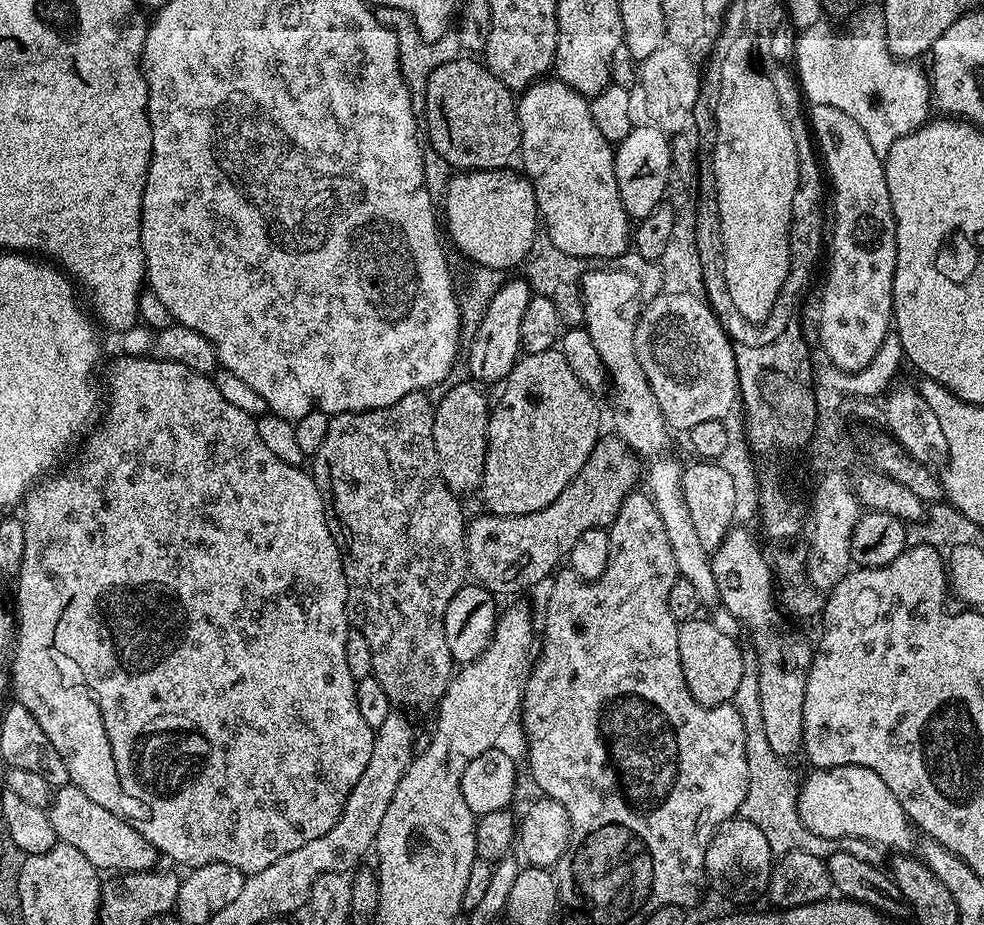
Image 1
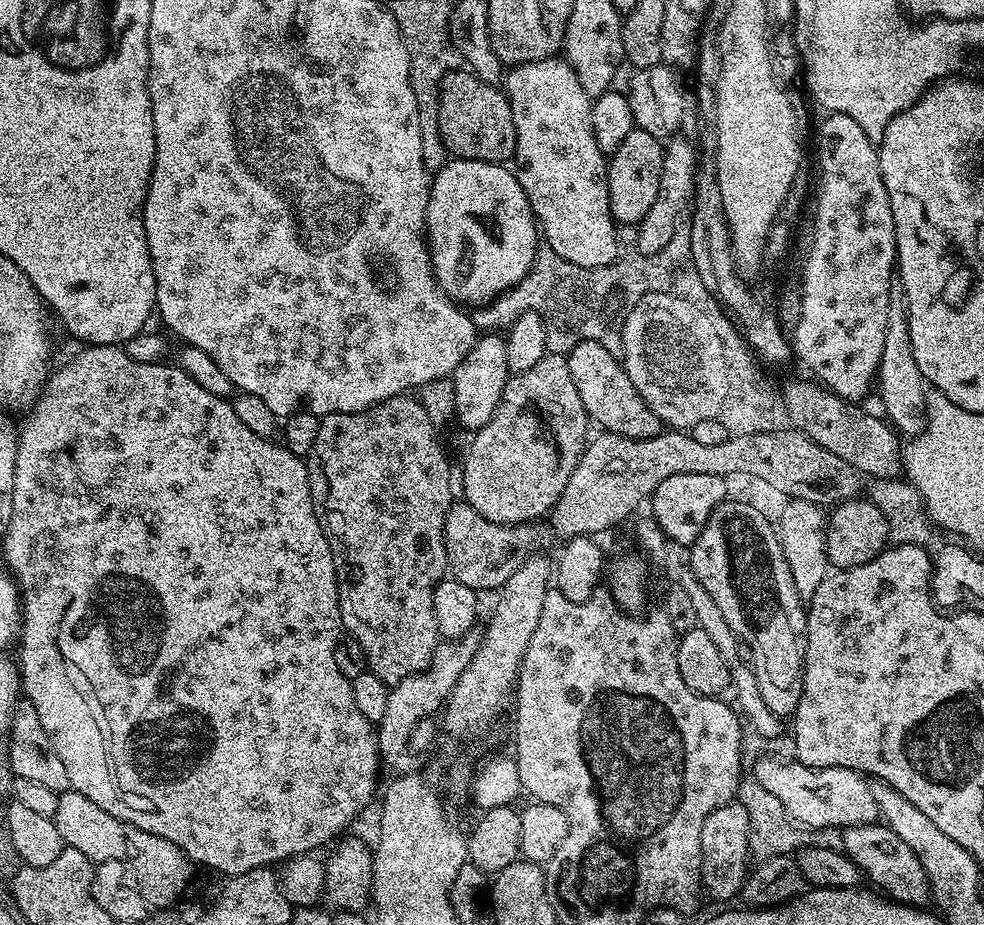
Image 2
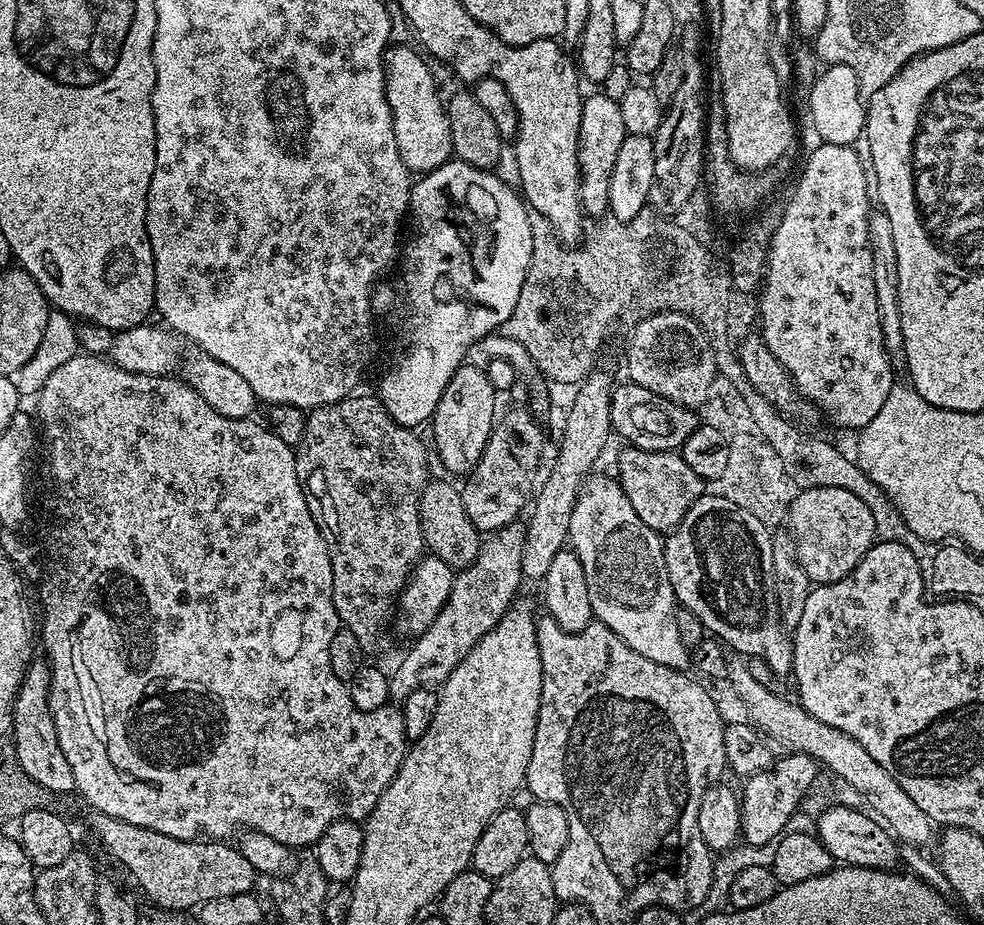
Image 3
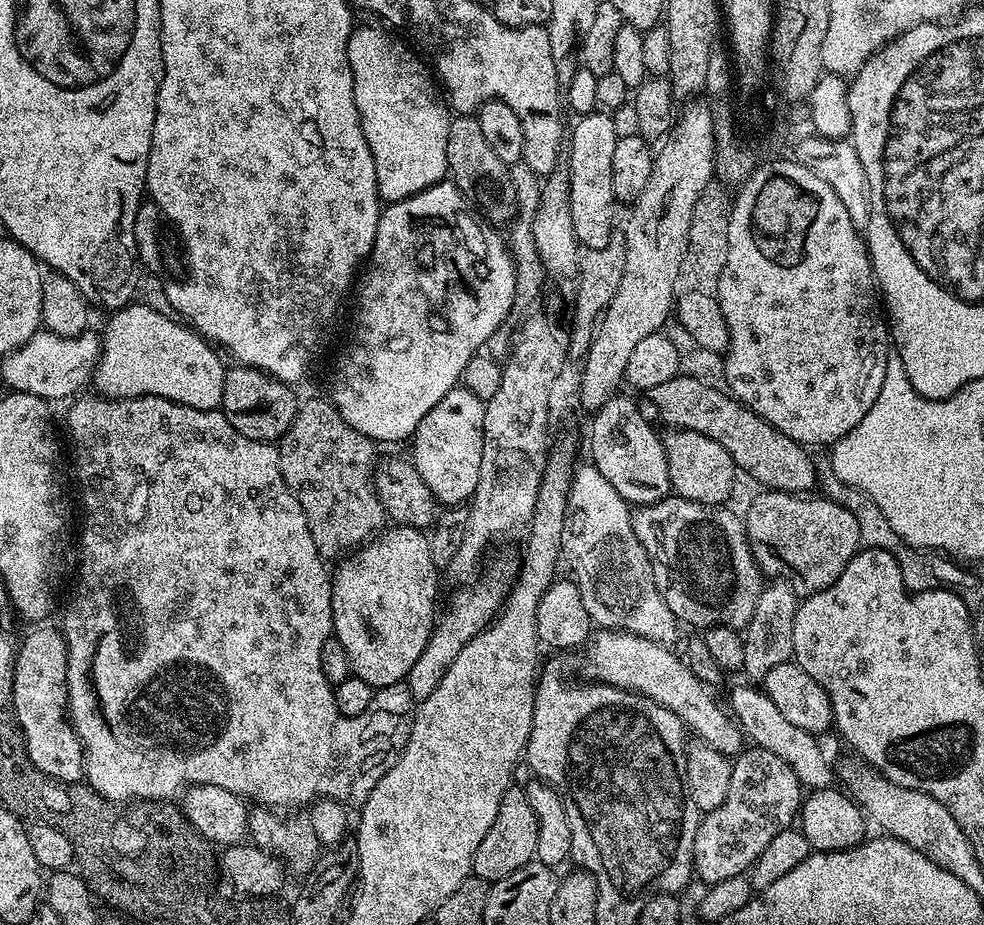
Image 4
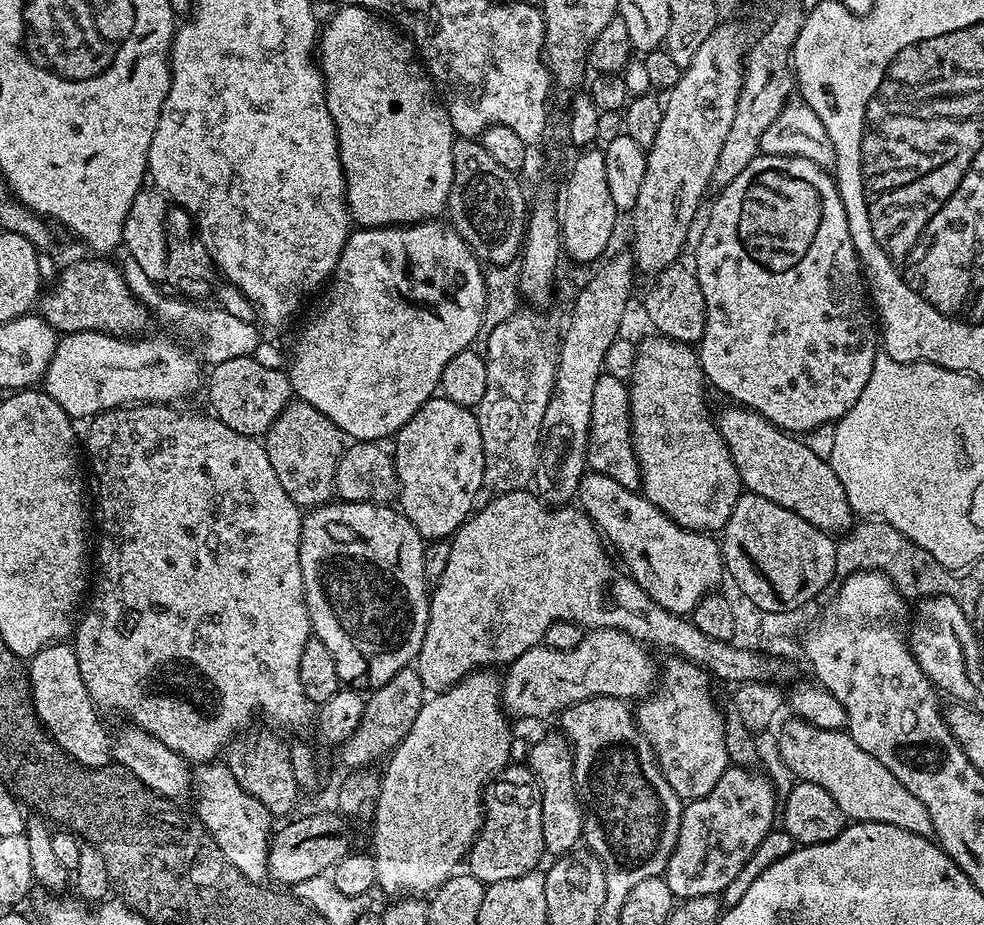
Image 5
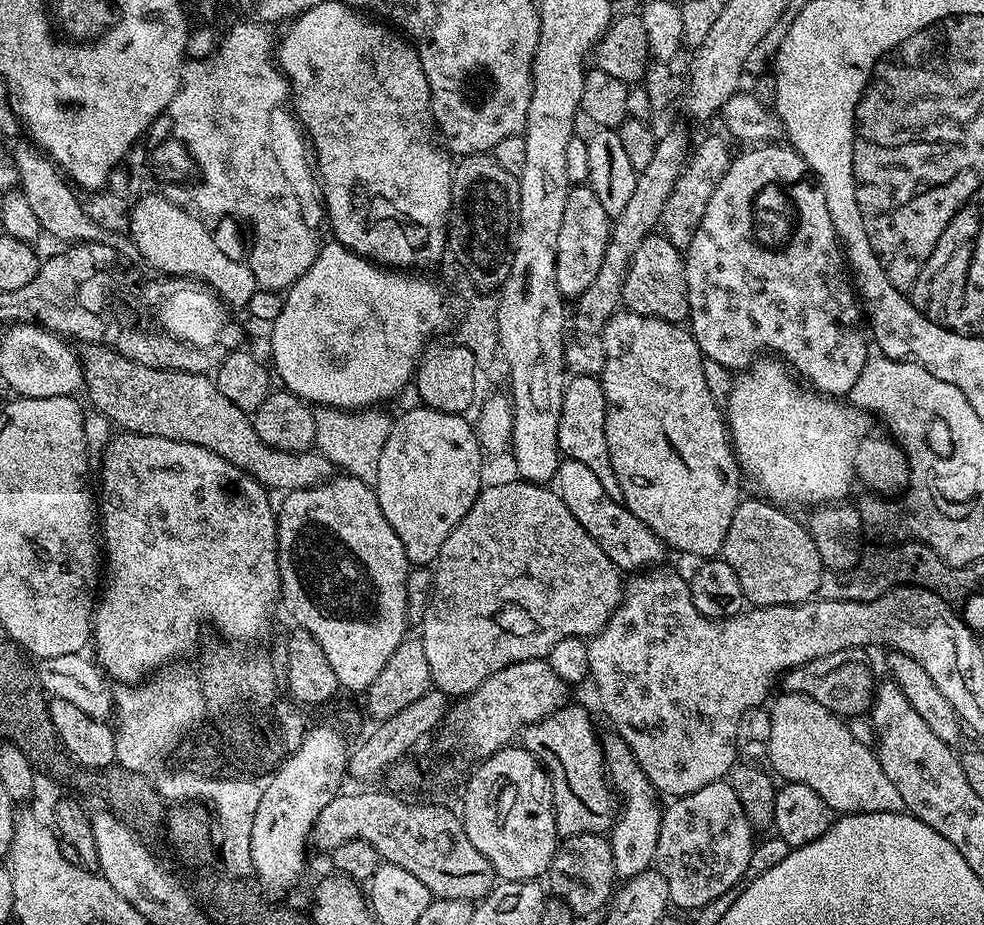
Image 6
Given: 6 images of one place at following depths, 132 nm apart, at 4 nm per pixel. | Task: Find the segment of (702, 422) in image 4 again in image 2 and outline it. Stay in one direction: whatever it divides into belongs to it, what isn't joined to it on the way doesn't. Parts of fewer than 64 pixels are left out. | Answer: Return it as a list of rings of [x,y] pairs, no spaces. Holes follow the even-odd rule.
[[[599,340],[578,342],[566,354],[569,362],[570,375],[574,380],[575,389],[588,412],[589,421],[606,432],[613,432],[626,438],[645,440],[660,435],[662,425],[658,414],[646,406],[642,394],[634,390],[634,382],[626,374],[623,363],[612,357],[612,352],[607,348],[607,343]]]

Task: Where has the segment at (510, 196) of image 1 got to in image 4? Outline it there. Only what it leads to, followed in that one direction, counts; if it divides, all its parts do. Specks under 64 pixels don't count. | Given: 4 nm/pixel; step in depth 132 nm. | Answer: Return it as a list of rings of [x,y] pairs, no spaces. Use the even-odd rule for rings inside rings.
[[[445,178],[441,180],[440,183],[430,186],[426,190],[422,190],[410,198],[391,201],[391,203],[381,211],[380,217],[378,218],[378,234],[374,234],[374,246],[372,247],[372,252],[368,256],[366,267],[363,269],[362,275],[359,277],[358,287],[354,292],[354,300],[356,296],[356,329],[352,332],[352,341],[349,342],[348,349],[344,352],[344,357],[342,357],[336,364],[336,373],[332,376],[332,393],[330,393],[330,399],[333,406],[338,410],[338,414],[342,414],[342,418],[346,422],[350,422],[350,426],[354,426],[354,430],[366,434],[371,438],[371,440],[375,440],[381,445],[396,444],[399,440],[407,441],[412,437],[416,432],[418,422],[422,422],[422,418],[426,418],[426,414],[430,414],[430,410],[434,410],[434,406],[438,406],[438,402],[442,402],[442,398],[446,398],[446,394],[452,388],[457,387],[457,385],[461,383],[464,371],[466,370],[466,362],[470,362],[470,358],[477,356],[481,349],[487,345],[488,339],[496,333],[498,326],[502,326],[502,322],[508,319],[508,312],[512,308],[512,303],[514,302],[514,286],[516,285],[516,267],[512,261],[512,254],[506,243],[505,237],[503,235],[500,237],[499,234],[496,233],[499,231],[497,231],[495,227],[485,226],[475,215],[472,217],[471,214],[464,209],[464,204],[466,205],[466,197],[464,193],[460,191],[460,188],[451,179]]]

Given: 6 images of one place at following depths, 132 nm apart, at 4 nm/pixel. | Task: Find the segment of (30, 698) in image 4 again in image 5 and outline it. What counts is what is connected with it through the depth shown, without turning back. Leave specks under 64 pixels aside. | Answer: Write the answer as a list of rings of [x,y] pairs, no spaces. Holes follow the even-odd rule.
[[[68,642],[47,644],[38,654],[30,657],[26,664],[28,686],[32,690],[32,705],[36,716],[51,740],[72,760],[87,768],[101,768],[112,760],[110,732],[100,721],[97,705],[93,704],[78,670],[75,647]]]

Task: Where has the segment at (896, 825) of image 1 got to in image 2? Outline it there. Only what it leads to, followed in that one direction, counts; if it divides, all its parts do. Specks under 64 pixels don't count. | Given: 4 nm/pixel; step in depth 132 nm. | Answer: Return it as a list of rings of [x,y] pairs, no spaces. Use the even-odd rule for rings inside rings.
[[[761,755],[750,770],[758,783],[778,798],[786,814],[805,828],[839,828],[841,830],[859,824],[877,823],[880,816],[878,802],[874,800],[869,777],[852,768],[816,769],[801,764],[795,758],[779,760],[776,756]]]

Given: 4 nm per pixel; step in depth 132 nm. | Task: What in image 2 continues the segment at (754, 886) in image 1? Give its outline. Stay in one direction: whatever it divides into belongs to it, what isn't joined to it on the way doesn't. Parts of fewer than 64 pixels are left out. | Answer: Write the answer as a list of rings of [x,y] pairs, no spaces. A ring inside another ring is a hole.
[[[738,802],[723,804],[702,822],[702,888],[716,900],[736,900],[750,871],[750,817]]]

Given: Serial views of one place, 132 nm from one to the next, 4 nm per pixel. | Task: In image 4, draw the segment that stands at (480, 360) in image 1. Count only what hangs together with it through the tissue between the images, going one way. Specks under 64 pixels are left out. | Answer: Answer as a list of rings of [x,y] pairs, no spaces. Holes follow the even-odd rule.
[[[463,386],[452,388],[422,422],[410,438],[412,465],[422,474],[422,482],[430,486],[437,501],[444,506],[460,506],[471,501],[478,486],[478,470],[482,466],[484,445],[485,401],[474,398]]]

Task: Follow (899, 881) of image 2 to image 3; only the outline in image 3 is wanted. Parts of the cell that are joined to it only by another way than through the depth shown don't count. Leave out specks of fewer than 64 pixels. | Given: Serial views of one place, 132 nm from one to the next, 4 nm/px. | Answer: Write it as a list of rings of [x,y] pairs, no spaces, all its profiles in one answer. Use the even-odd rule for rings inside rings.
[[[836,804],[833,808],[832,805],[825,807],[824,811],[815,817],[815,836],[822,842],[822,846],[826,846],[826,850],[830,850],[837,865],[850,868],[895,869],[901,863],[901,845],[875,815],[864,812],[847,808],[844,804]]]

